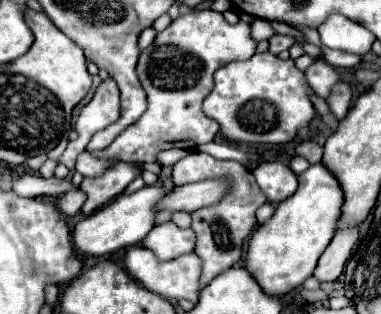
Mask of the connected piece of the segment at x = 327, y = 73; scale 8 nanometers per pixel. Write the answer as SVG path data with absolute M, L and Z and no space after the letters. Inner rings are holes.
M316 58L316 60L306 68L306 80L308 80L310 88L312 88L320 98L328 98L332 86L340 80L340 74L338 74L324 58Z

